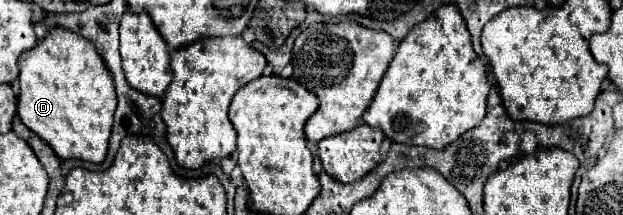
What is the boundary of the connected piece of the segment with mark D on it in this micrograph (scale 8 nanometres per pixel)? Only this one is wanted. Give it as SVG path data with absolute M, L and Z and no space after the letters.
M51 29L49 35L37 43L31 51L23 53L19 59L19 99L17 99L17 115L27 129L37 133L43 141L47 141L57 157L61 159L81 159L89 163L103 163L109 147L109 135L113 127L113 115L117 107L117 95L113 87L113 79L103 59L95 51L93 43L87 39L65 31Z

